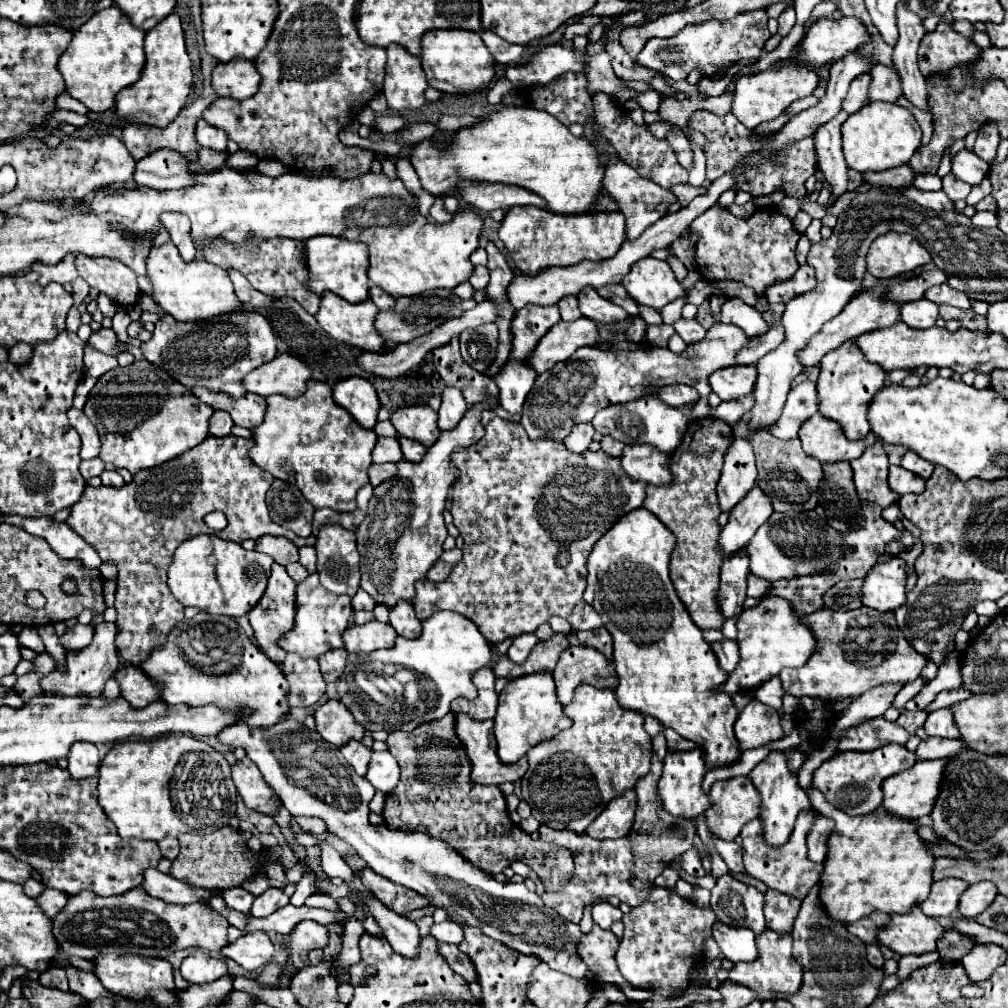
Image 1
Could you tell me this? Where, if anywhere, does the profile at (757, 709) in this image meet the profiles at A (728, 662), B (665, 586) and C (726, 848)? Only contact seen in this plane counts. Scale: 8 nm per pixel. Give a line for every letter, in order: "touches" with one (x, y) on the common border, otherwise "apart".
A: apart
B: touches (734, 733)
C: apart

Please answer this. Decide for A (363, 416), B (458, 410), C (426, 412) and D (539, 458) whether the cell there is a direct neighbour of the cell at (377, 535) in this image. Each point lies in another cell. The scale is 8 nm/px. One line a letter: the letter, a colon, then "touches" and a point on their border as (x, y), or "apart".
A: apart
B: touches (458, 421)
C: touches (434, 441)
D: touches (467, 446)

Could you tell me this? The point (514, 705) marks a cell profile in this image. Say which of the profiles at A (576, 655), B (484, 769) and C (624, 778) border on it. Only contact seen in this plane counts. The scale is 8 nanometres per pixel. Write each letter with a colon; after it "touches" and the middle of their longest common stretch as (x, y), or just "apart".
A: touches (555, 690)
B: touches (495, 749)
C: touches (557, 734)

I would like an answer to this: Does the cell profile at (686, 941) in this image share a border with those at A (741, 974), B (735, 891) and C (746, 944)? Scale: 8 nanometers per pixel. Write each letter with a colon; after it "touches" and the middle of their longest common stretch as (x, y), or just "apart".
A: apart
B: touches (713, 912)
C: touches (711, 928)

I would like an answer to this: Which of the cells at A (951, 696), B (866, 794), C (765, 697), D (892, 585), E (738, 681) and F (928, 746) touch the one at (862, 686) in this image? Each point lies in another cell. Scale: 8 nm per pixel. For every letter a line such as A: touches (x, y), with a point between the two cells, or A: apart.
A: apart
B: apart
C: touches (781, 685)
D: touches (878, 610)
E: touches (811, 654)
F: apart

